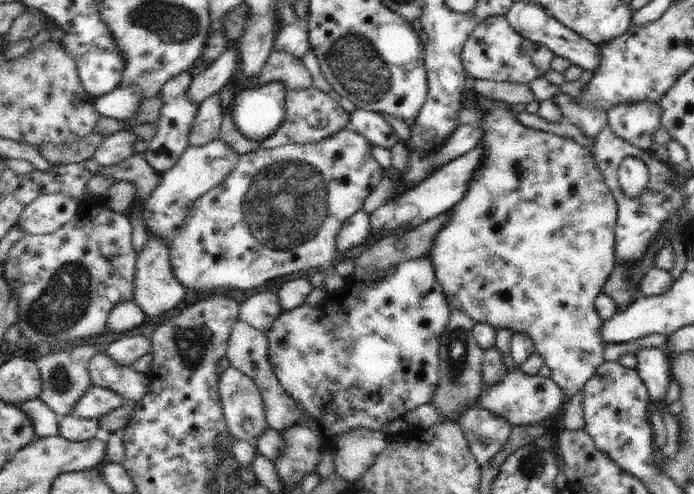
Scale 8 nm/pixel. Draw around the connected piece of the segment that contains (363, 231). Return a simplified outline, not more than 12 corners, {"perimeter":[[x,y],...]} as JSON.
{"perimeter":[[358,210],[336,236],[336,248],[347,256],[362,248],[371,233],[370,215]]}

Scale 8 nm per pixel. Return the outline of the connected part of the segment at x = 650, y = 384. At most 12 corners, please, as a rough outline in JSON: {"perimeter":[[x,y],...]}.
{"perimeter":[[638,350],[635,370],[651,401],[662,404],[673,381],[670,358]]}

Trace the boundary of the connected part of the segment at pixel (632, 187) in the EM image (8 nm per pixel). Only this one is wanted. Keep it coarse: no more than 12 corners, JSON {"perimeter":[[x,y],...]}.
{"perimeter":[[628,156],[616,176],[628,198],[640,196],[650,180],[648,166]]}

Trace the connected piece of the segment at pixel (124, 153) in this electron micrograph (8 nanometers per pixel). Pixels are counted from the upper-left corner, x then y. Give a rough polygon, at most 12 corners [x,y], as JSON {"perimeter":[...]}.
{"perimeter":[[116,132],[92,156],[104,168],[135,154],[138,136]]}

